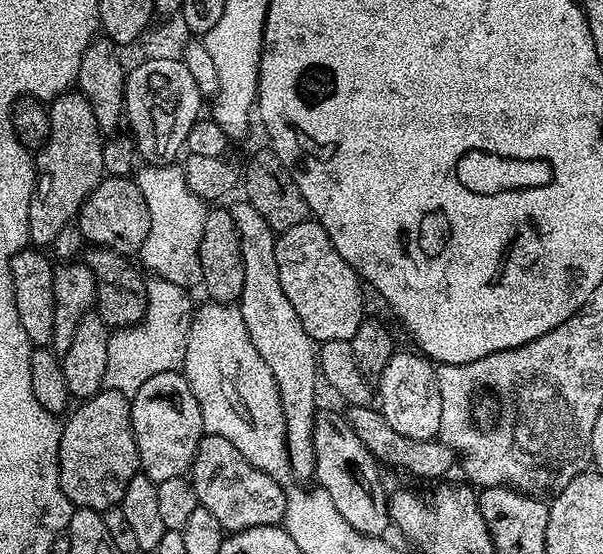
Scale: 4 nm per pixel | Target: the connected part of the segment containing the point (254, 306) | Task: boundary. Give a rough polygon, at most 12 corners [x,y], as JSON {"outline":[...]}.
{"outline":[[249,201],[231,206],[244,289],[238,308],[280,393],[284,449],[315,469],[320,372],[285,296],[277,234]]}

